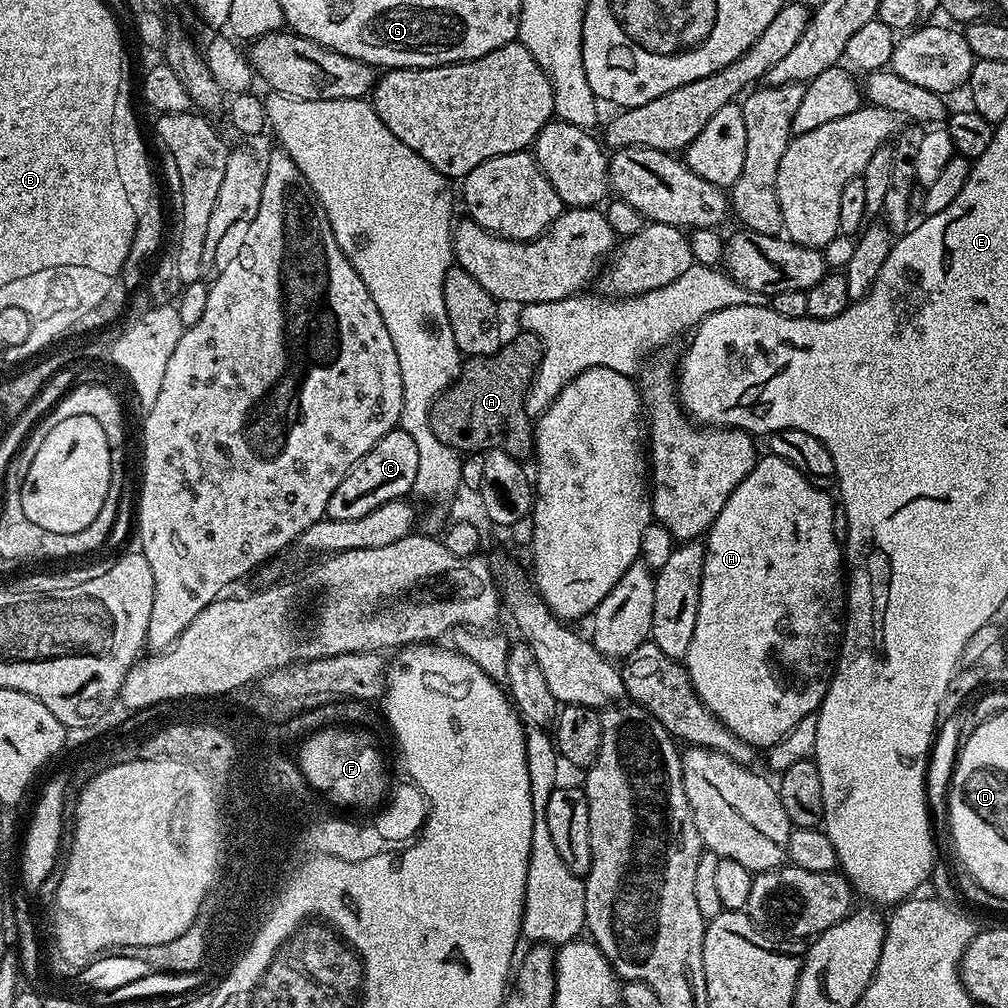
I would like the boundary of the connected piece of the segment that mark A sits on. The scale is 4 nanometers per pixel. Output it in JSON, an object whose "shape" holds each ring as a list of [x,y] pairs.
{"shape":[[[517,331],[512,341],[501,343],[500,349],[489,356],[469,356],[463,361],[460,375],[441,396],[432,401],[430,426],[442,443],[461,454],[488,452],[500,448],[515,460],[524,462],[534,452],[534,424],[526,410],[528,388],[542,362],[542,342],[532,332]]]}

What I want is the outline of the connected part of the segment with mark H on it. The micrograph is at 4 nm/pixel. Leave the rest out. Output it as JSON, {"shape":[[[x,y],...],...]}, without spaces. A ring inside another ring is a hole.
{"shape":[[[764,454],[757,459],[754,470],[738,482],[736,489],[726,498],[722,514],[712,523],[706,533],[704,544],[704,565],[702,566],[702,590],[698,598],[698,622],[694,626],[694,639],[690,641],[690,650],[683,658],[683,665],[688,669],[690,682],[698,698],[718,719],[722,721],[744,744],[752,745],[756,750],[767,750],[790,734],[802,718],[813,715],[819,709],[832,681],[832,670],[840,650],[844,634],[842,617],[846,612],[846,568],[842,563],[842,544],[835,540],[833,515],[836,508],[825,489],[814,486],[790,462],[771,454]]]}

